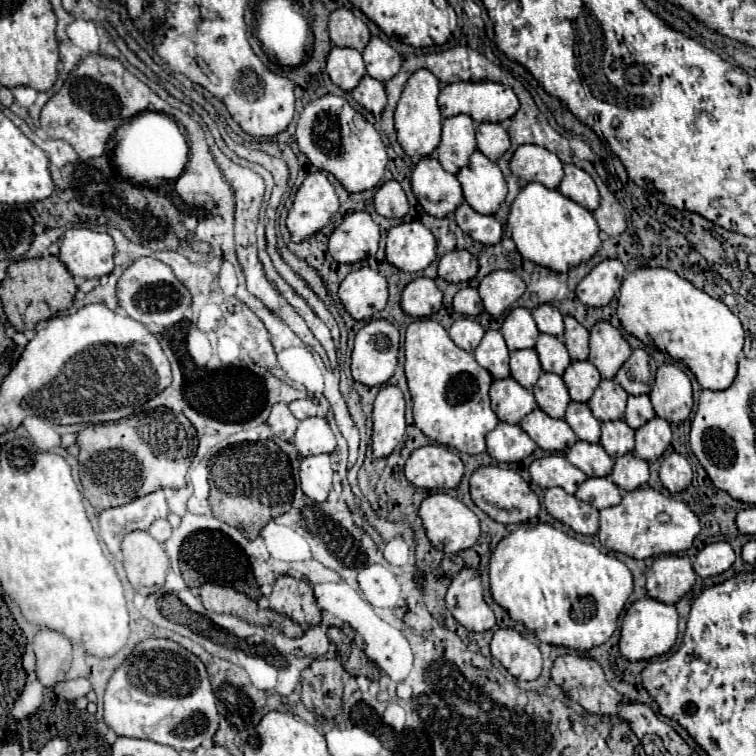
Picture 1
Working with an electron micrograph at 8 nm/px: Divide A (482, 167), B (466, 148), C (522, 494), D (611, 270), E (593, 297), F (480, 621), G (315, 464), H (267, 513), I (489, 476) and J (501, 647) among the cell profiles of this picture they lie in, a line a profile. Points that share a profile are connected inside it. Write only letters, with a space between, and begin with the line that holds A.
A
B
C I
D E
F
G
H
J

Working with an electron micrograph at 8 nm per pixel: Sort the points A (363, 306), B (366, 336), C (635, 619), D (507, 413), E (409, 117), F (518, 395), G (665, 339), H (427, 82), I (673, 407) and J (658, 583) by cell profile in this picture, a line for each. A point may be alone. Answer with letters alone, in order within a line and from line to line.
A
B
C
D F
E H
G
I
J

